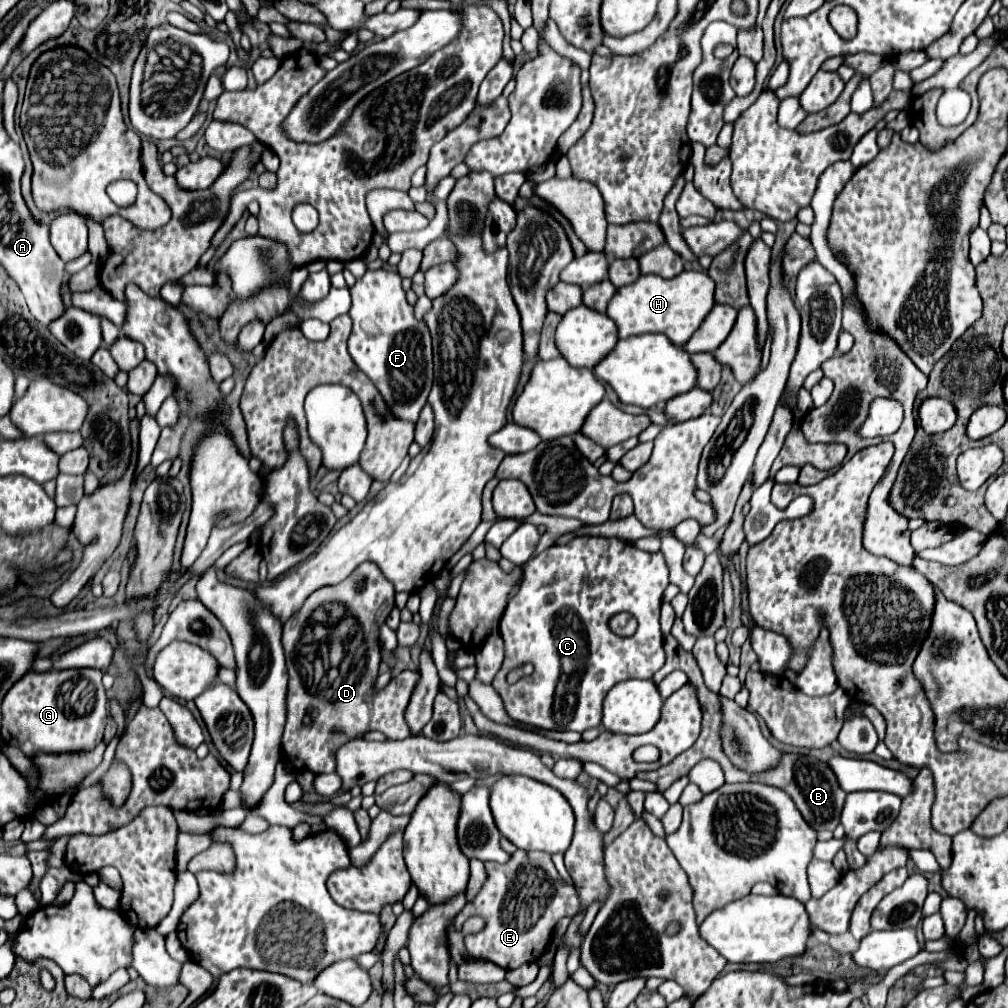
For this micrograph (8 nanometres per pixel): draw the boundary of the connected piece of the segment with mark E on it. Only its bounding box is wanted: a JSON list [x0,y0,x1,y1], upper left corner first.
[454,850,576,970]

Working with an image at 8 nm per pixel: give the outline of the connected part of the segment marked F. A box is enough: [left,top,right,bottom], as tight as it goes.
[348,268,432,422]

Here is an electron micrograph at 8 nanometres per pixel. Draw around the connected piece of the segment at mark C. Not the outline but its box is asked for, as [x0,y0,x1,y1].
[492,536,668,732]

